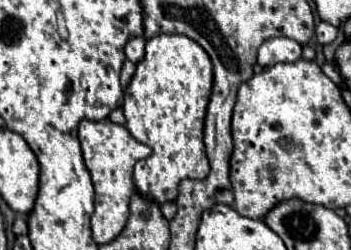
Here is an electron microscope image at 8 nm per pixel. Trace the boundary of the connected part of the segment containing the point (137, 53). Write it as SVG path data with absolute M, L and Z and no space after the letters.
M131 38L125 46L125 54L127 54L127 60L131 60L133 64L141 62L141 58L145 56L145 38Z

